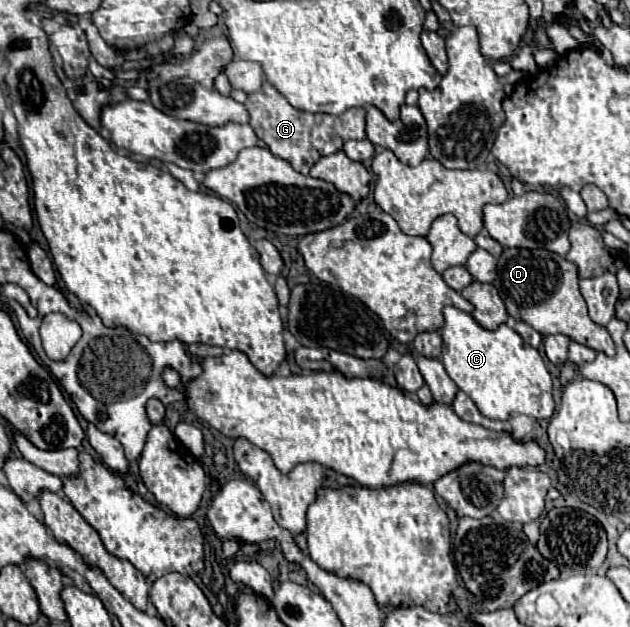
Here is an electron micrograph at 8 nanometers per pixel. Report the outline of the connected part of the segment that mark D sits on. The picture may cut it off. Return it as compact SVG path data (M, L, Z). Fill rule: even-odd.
M504 249L504 253L498 257L498 277L494 287L506 303L508 315L526 321L544 337L564 333L576 343L614 357L614 341L606 327L590 319L578 281L578 267L562 255L550 253L546 249Z

